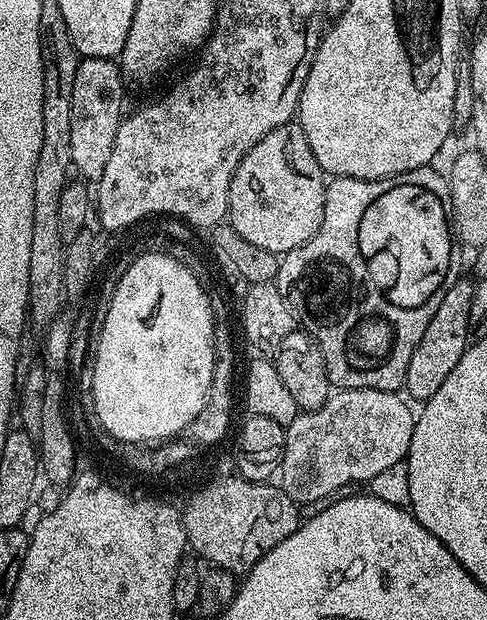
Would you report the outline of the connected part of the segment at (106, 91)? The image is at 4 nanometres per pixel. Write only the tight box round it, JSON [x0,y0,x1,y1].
[71,57,126,183]

